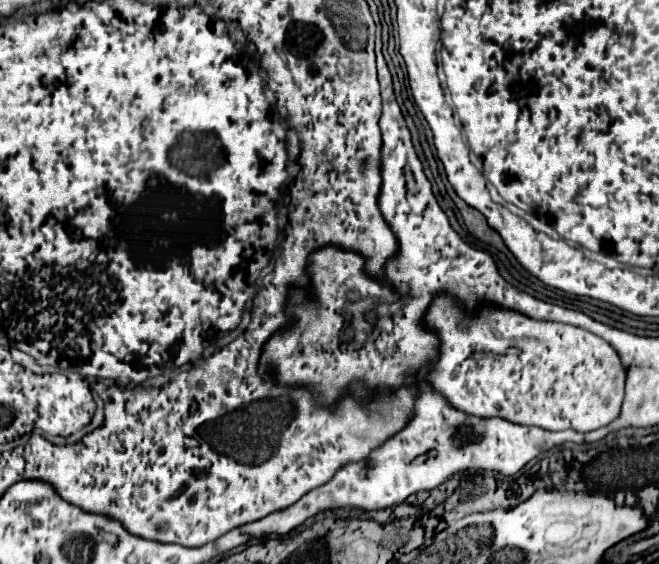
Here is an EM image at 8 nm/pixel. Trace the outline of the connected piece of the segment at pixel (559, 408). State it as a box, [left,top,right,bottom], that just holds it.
[423,292,627,434]

